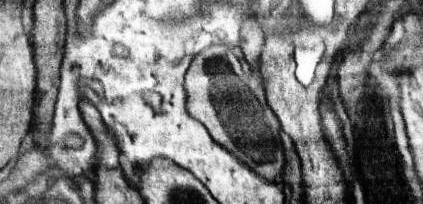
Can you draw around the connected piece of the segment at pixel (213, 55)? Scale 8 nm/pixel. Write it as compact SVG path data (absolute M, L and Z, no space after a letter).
M212 46L204 52L200 52L196 56L196 60L192 60L188 72L186 72L186 78L184 78L184 88L186 88L186 96L188 96L188 114L196 120L200 120L206 128L208 128L208 134L218 142L218 144L224 144L228 152L232 152L238 160L242 160L248 168L252 168L256 174L268 178L268 180L280 180L282 178L282 172L284 172L284 148L282 148L282 142L280 142L280 122L278 118L274 116L274 112L270 110L268 102L266 102L266 96L264 96L264 78L260 74L252 74L250 72L250 66L248 62L242 58L242 52L240 48L232 48L232 46Z

